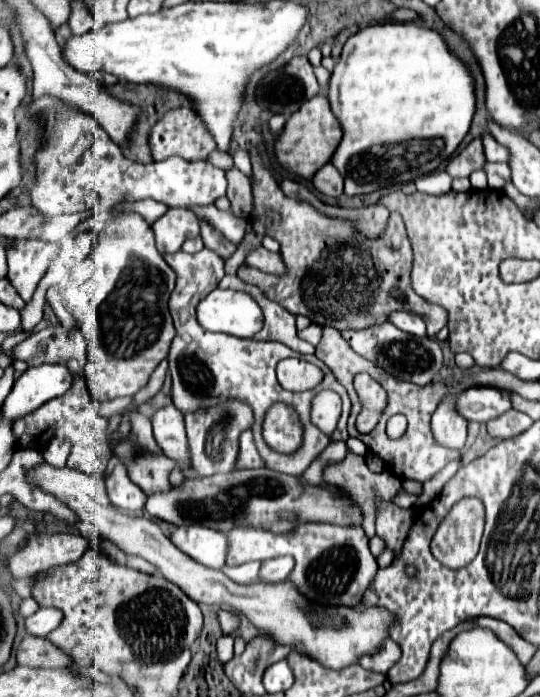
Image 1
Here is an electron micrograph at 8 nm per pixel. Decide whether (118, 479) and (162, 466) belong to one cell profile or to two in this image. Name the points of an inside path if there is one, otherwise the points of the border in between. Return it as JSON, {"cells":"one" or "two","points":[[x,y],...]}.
{"cells":"two","points":[[126,465],[128,477],[130,477],[130,479],[138,487],[140,487],[140,489],[147,495],[147,498]]}

